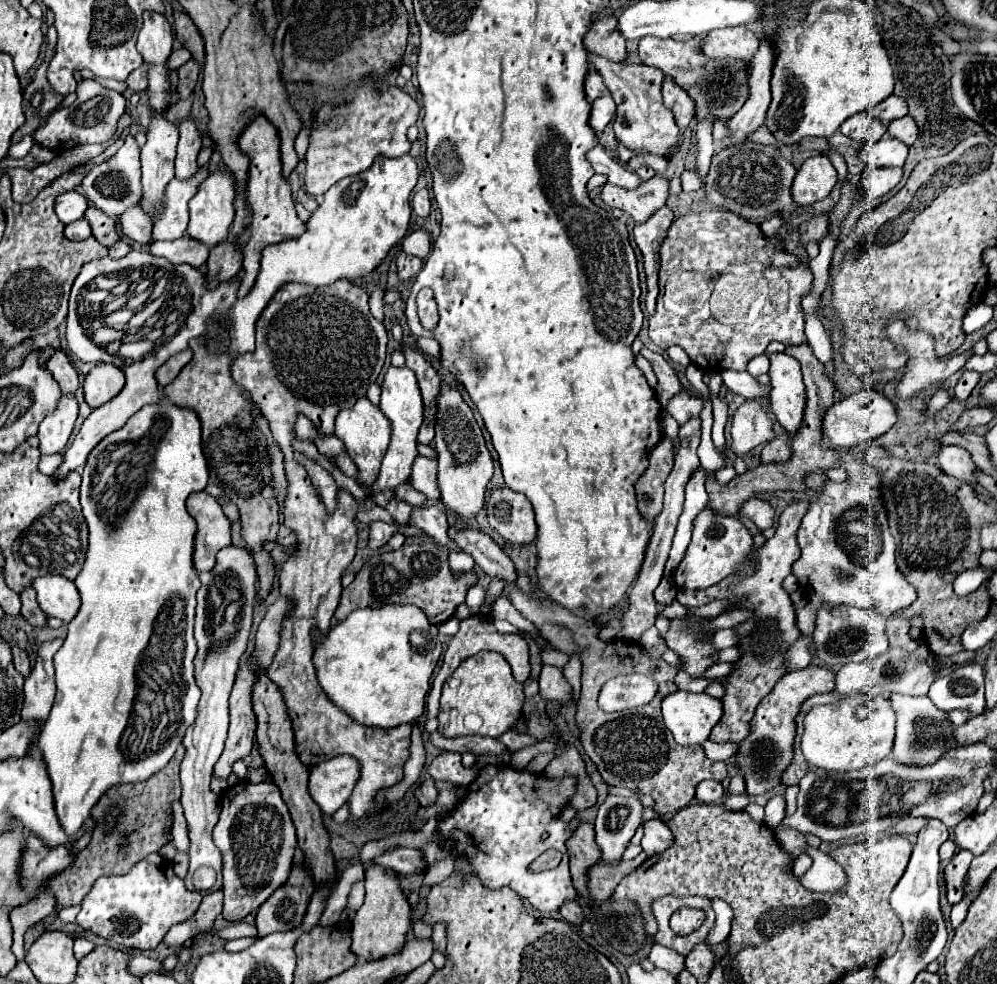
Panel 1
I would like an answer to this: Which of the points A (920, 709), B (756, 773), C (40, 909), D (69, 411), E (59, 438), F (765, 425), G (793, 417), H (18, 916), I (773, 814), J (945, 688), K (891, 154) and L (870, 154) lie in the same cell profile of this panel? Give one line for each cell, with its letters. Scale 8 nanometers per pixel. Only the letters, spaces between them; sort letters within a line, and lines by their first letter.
A
B
C H
D E
F
G
I
J
K L

